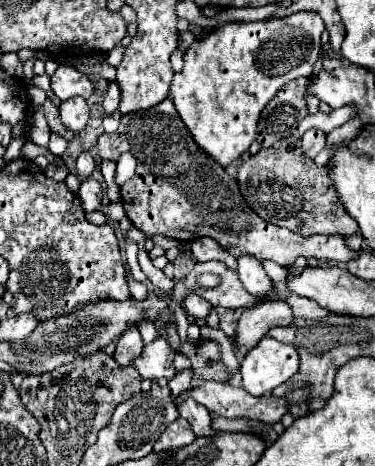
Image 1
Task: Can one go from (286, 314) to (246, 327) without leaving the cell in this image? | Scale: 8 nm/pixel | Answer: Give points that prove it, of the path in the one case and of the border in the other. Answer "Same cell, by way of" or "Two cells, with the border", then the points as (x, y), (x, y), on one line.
Same cell, by way of (250, 321)

